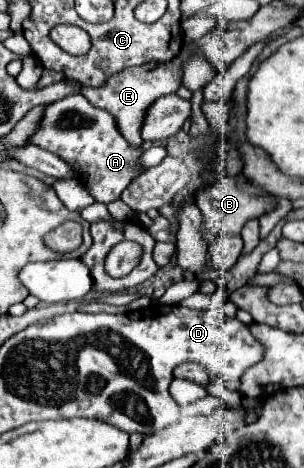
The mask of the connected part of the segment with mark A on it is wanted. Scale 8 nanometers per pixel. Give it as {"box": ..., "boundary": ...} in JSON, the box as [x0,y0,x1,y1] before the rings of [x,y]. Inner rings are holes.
{"box":[29,92,145,204],"boundary":[[[81,92],[69,94],[57,102],[45,106],[41,126],[31,134],[29,144],[35,144],[47,152],[57,154],[71,166],[77,166],[81,180],[87,184],[97,202],[109,204],[121,196],[121,192],[135,180],[145,168],[139,166],[141,148],[133,148],[119,132],[113,114],[99,110],[81,96]]]}

